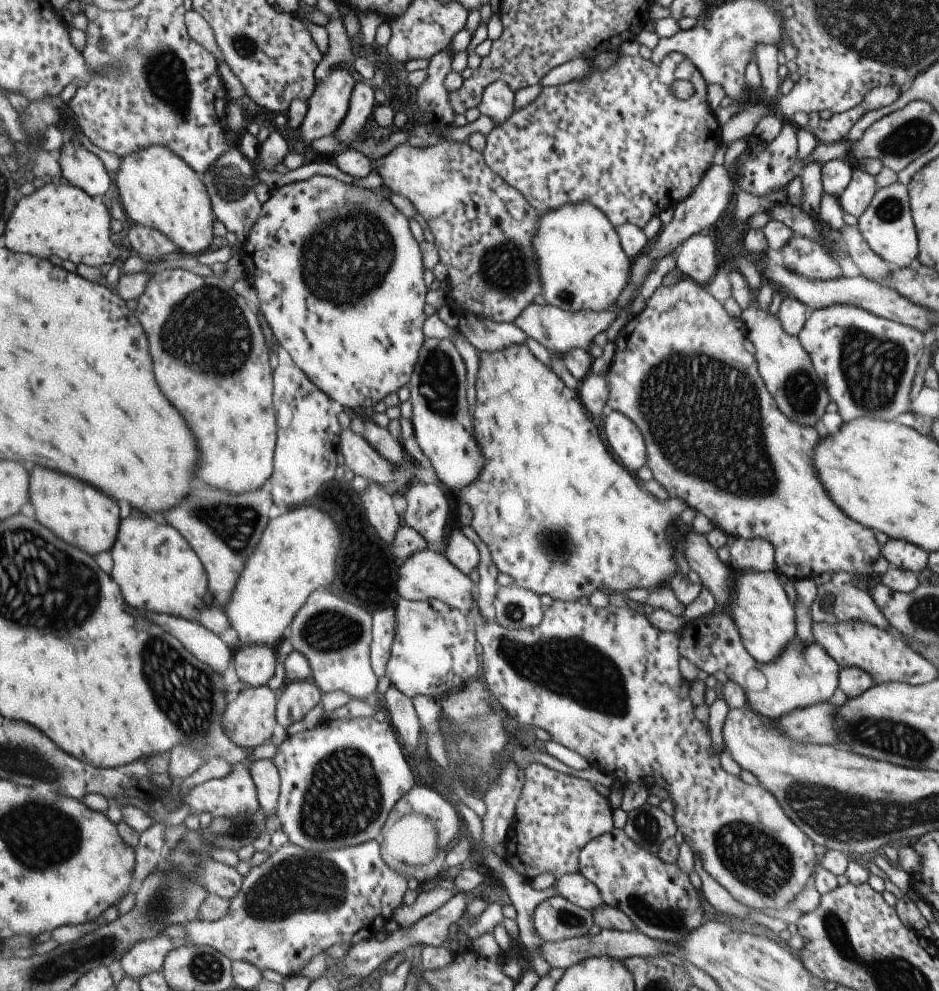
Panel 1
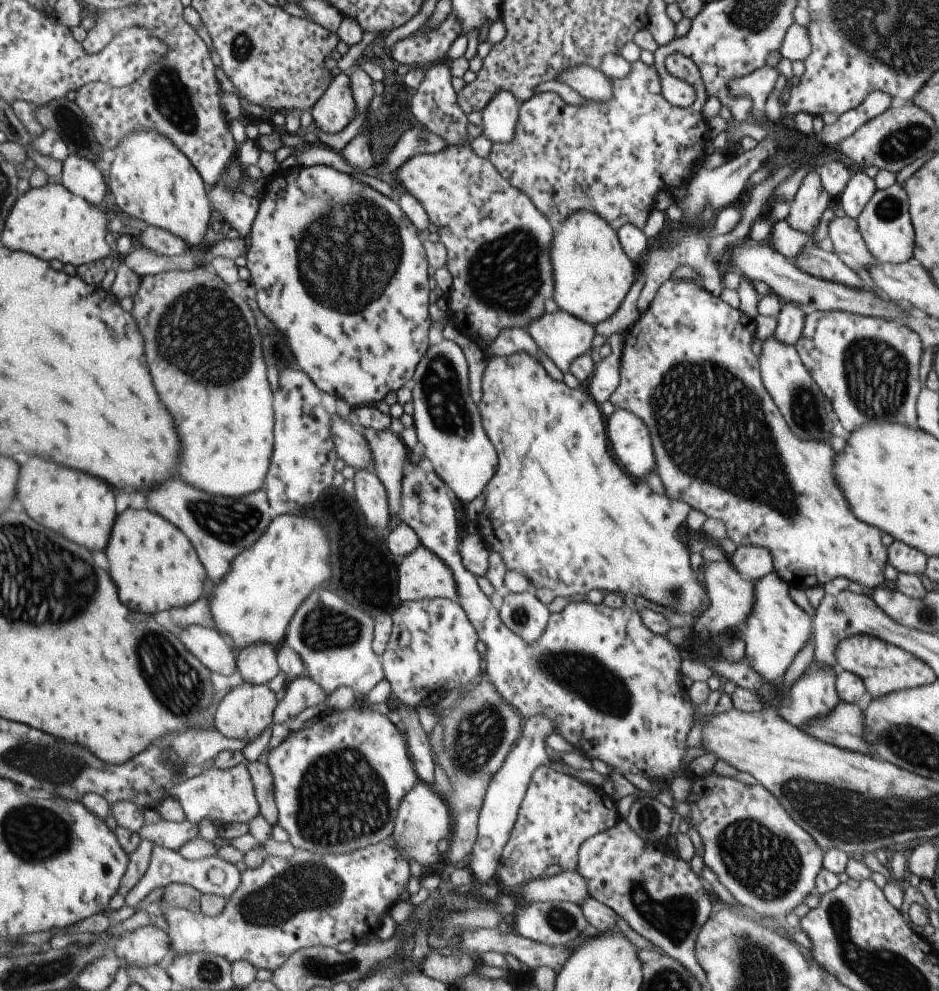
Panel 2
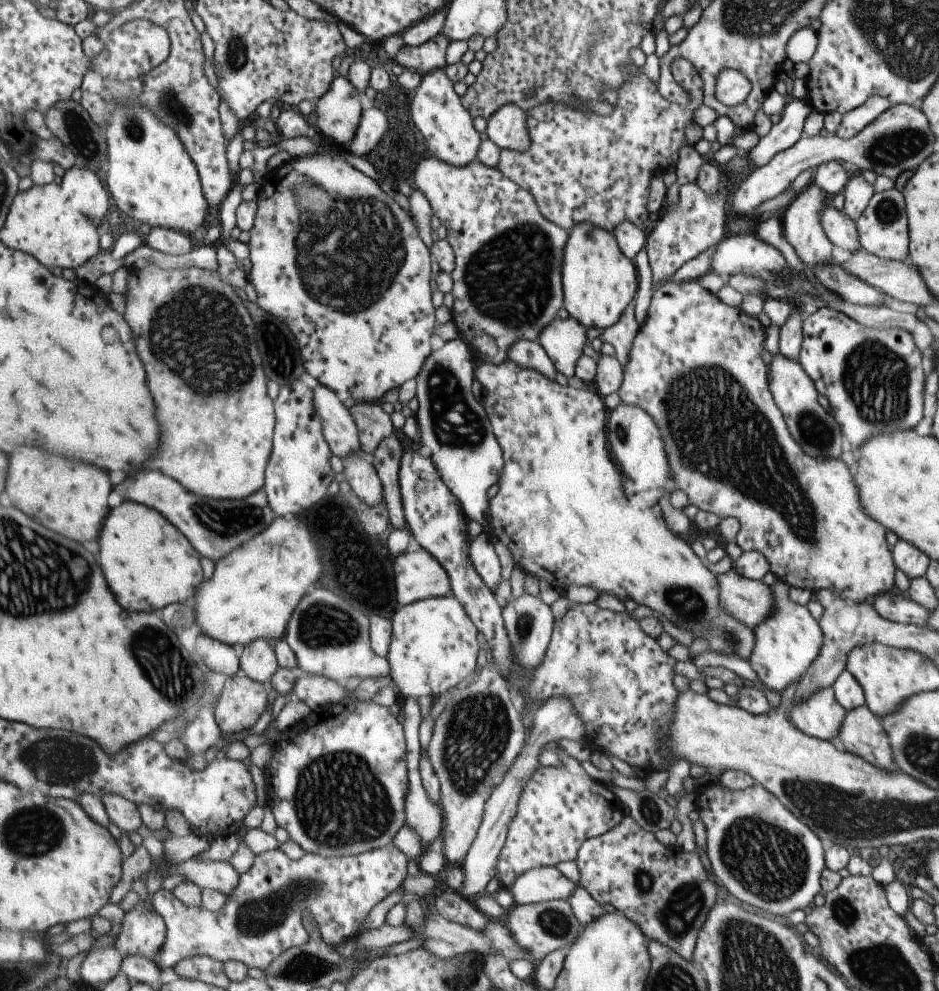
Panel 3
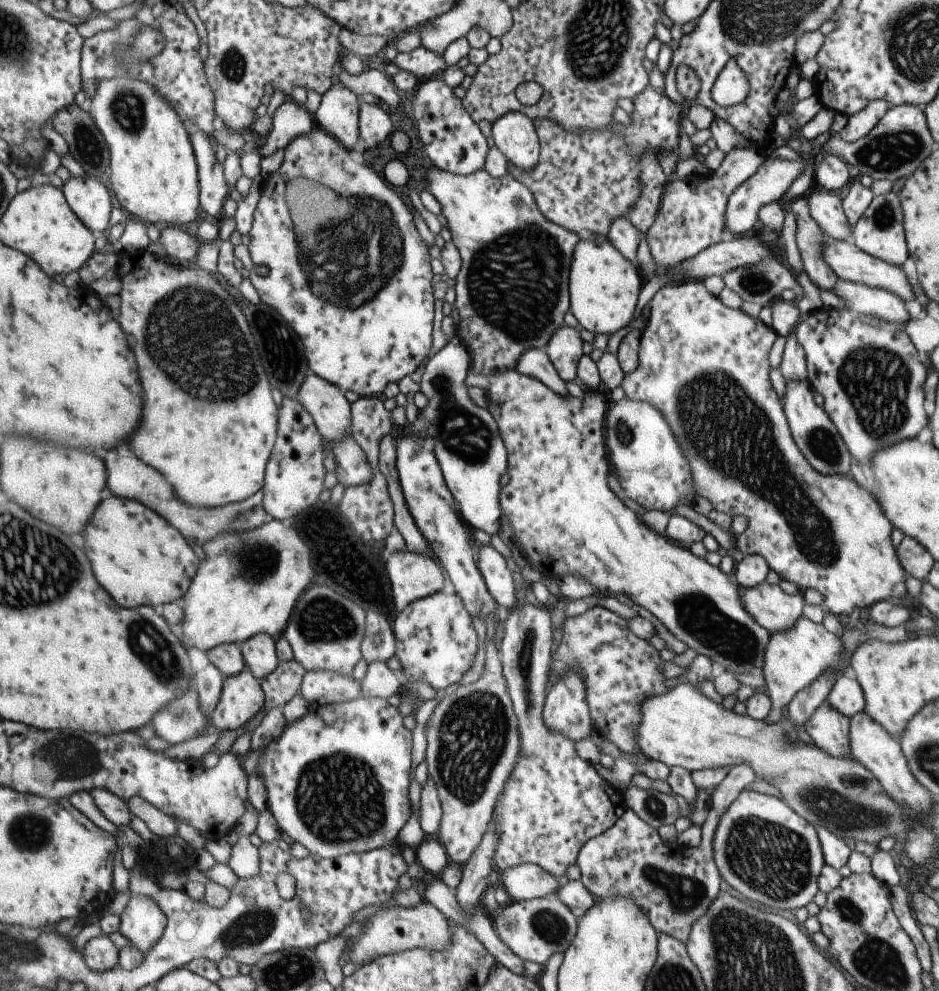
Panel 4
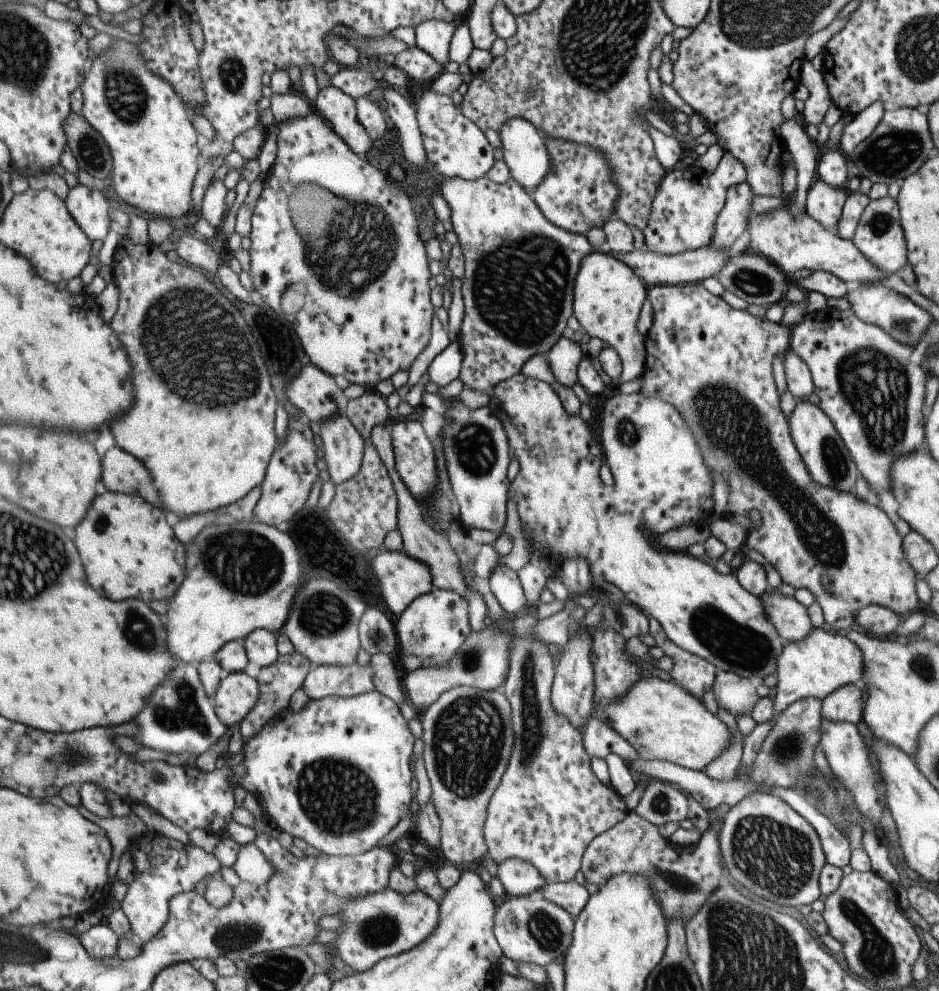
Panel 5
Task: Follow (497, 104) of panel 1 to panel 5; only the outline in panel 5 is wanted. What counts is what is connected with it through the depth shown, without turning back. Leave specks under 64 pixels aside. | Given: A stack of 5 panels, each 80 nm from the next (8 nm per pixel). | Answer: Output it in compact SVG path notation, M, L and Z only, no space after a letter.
M517 117L507 119L496 132L501 144L502 159L510 177L531 193L536 184L550 171L549 159L540 132L526 120Z

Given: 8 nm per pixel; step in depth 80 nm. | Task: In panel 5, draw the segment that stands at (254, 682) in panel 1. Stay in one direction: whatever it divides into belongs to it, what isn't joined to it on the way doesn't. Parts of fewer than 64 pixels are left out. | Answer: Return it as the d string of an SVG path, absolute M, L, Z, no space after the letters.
M259 629L251 632L242 640L243 650L253 669L262 669L272 665L278 659L276 634Z

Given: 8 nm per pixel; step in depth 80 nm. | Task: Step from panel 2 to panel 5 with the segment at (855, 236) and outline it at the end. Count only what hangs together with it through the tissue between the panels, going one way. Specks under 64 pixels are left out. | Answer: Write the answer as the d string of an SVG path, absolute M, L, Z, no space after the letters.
M815 177L805 195L804 212L813 220L816 220L821 226L824 226L826 229L831 228L834 230L836 224L838 223L839 217L841 216L842 206L847 195L847 191L833 188L832 186L829 186L819 180L819 178Z

